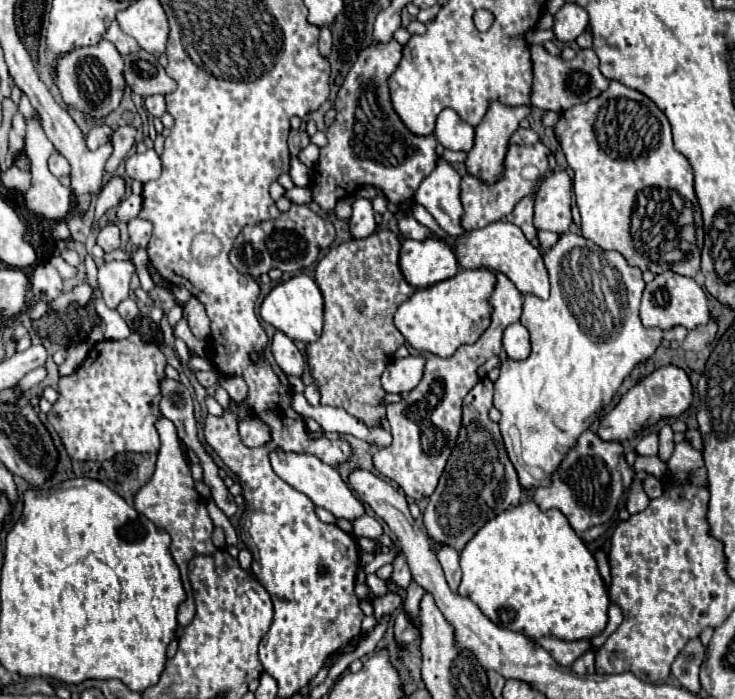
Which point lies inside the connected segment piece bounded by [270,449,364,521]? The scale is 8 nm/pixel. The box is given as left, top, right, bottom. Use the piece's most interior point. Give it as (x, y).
(306, 473)

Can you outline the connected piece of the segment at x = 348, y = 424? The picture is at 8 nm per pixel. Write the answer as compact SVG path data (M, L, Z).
M294 393L294 401L292 407L296 413L300 413L302 417L312 417L318 421L318 425L328 431L328 433L338 433L338 435L354 435L362 441L366 441L366 425L360 419L354 419L352 415L348 415L344 409L338 407L310 407L306 397L302 393Z

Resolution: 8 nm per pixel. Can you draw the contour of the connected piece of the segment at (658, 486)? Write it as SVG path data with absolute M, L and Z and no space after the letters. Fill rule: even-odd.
M648 475L648 477L644 479L644 491L646 491L646 495L648 495L650 499L658 497L658 495L662 493L662 483L660 483L660 479Z

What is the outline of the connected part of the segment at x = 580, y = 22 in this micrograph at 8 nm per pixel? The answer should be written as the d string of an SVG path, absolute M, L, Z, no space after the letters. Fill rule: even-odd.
M564 3L562 9L554 15L554 35L558 41L574 41L580 33L588 29L588 13L576 3Z

